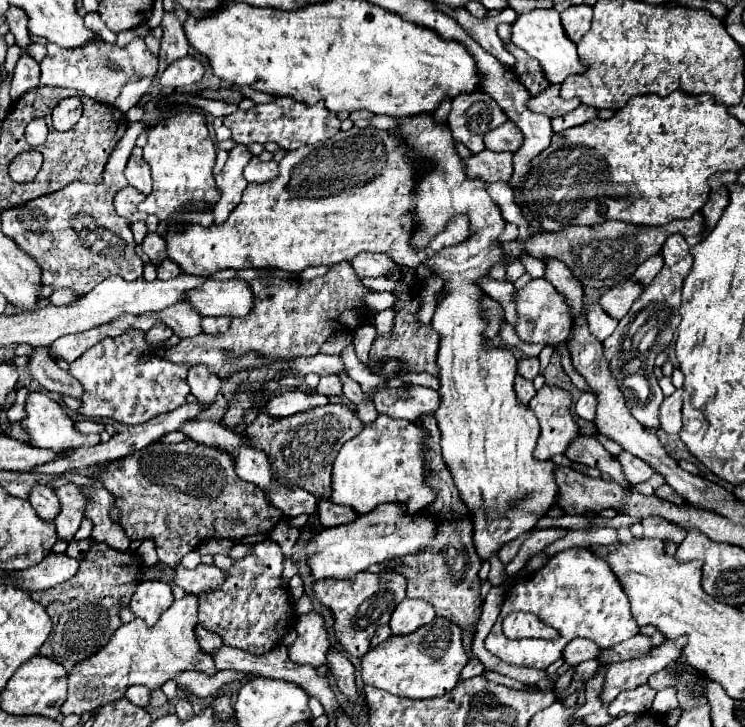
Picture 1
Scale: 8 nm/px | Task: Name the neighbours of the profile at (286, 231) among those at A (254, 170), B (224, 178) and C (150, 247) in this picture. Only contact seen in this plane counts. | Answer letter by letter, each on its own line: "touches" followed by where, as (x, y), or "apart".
A: touches (268, 180)
B: touches (235, 207)
C: touches (165, 246)

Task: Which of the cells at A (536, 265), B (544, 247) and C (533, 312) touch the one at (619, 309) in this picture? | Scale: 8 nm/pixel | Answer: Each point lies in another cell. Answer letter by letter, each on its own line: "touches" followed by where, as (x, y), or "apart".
A: apart
B: touches (616, 284)
C: apart

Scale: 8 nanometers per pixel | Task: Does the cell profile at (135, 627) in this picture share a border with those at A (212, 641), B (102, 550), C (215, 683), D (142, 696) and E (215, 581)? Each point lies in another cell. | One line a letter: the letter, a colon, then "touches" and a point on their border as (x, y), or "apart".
A: touches (198, 640)
B: touches (97, 651)
C: touches (195, 670)
D: touches (136, 684)
E: touches (192, 593)

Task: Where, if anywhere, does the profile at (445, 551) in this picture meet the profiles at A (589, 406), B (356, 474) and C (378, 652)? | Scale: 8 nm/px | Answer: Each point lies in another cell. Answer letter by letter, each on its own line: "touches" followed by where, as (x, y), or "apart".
A: apart
B: touches (429, 464)
C: touches (451, 620)

